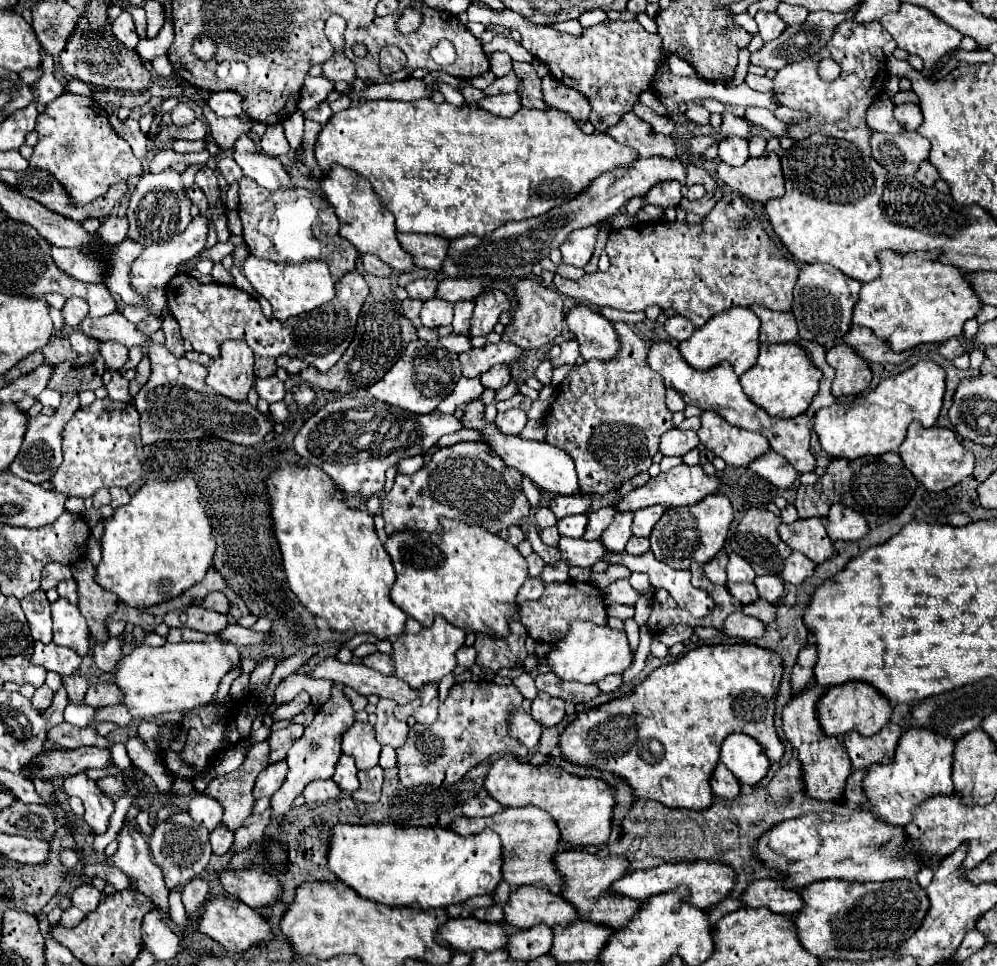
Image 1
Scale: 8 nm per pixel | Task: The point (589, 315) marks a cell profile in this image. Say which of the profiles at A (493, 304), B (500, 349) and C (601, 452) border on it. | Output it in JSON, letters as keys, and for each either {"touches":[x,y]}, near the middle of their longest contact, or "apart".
{"A":"apart","B":"apart","C":{"touches":[617,348]}}

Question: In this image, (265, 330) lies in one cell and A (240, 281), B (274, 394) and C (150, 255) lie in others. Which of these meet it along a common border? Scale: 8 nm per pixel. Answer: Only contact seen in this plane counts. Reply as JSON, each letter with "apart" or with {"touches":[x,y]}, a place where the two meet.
{"A":{"touches":[245,291]},"B":{"touches":[264,377]},"C":{"touches":[170,279]}}

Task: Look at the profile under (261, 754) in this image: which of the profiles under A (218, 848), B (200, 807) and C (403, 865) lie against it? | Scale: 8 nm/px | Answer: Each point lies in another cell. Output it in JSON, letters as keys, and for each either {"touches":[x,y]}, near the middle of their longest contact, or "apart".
{"A":{"touches":[227,827]},"B":{"touches":[219,803]},"C":"apart"}

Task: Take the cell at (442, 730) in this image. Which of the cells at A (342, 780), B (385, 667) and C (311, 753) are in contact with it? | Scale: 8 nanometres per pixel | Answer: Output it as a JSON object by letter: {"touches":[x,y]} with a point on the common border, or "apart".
{"A":"apart","B":"apart","C":"apart"}

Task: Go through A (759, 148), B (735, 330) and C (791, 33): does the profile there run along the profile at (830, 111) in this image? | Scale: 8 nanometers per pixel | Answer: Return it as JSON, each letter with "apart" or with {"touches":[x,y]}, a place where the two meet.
{"A":"apart","B":"apart","C":{"touches":[824,45]}}

